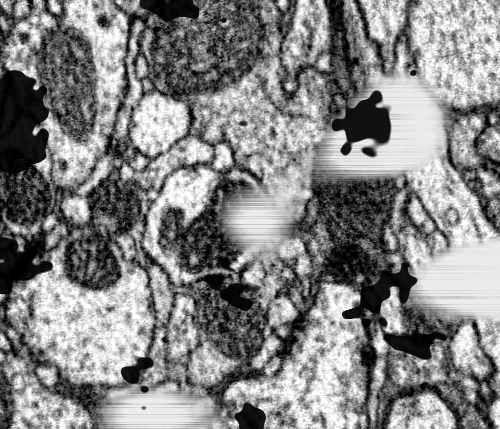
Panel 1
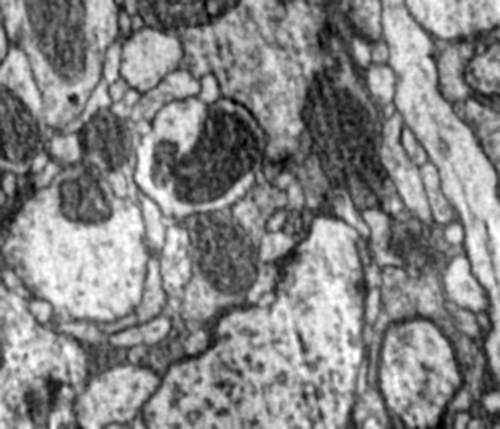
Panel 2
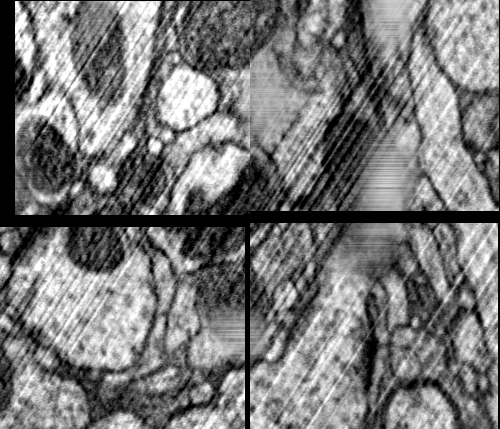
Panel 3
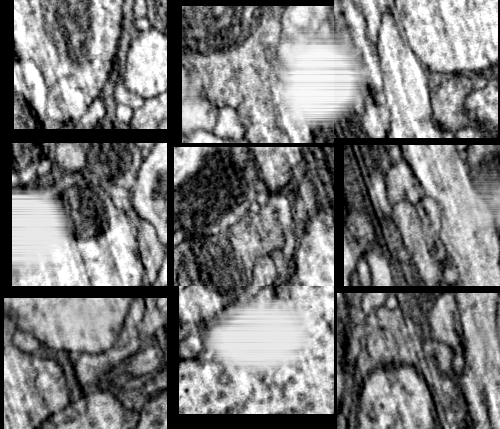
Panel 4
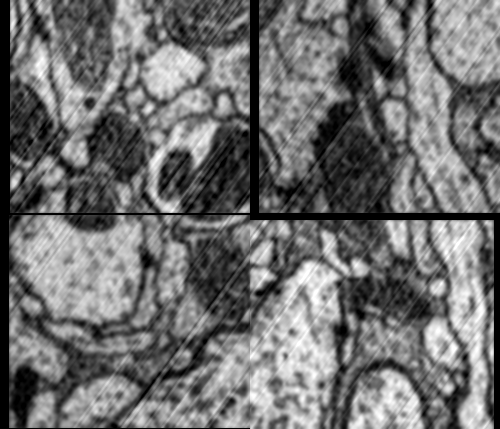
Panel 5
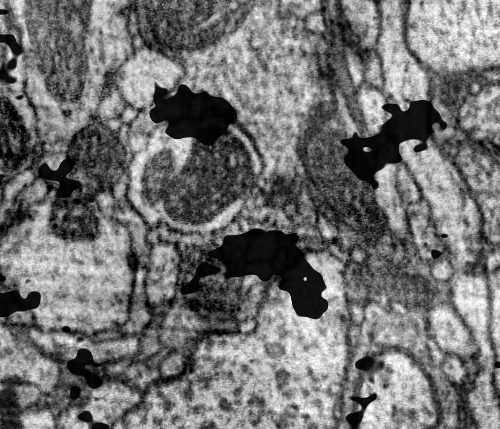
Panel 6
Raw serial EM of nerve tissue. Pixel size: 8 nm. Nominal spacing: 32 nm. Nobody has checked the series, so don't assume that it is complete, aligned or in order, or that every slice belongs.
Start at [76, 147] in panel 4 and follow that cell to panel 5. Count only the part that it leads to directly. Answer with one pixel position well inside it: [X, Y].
[76, 154]

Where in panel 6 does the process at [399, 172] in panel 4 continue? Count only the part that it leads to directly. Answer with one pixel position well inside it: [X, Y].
[409, 191]

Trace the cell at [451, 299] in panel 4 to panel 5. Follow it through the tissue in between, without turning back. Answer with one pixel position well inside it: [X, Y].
[439, 342]

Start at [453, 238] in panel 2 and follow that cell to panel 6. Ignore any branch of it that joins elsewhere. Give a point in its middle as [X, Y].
[442, 270]

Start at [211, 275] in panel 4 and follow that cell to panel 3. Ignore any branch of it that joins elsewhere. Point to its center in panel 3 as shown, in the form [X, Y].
[232, 304]

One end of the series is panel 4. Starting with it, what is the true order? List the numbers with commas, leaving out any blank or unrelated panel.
4, 3, 1, 2, 5, 6

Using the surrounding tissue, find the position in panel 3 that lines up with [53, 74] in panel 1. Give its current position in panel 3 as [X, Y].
[85, 43]

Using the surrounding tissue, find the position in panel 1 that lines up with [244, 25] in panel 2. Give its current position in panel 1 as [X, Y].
[255, 91]

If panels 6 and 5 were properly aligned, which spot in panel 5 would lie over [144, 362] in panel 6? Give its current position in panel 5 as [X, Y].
[151, 355]

